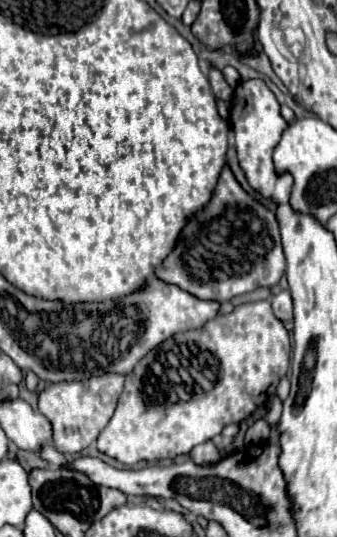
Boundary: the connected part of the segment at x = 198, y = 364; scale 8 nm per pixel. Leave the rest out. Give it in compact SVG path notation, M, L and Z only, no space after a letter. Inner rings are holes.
M269 301L239 305L231 313L207 321L201 329L191 329L163 341L125 377L127 391L123 391L115 415L101 431L97 449L125 465L187 455L195 445L219 435L225 425L247 419L261 401L267 401L271 389L275 395L281 377L289 369L289 349L289 333L273 315Z

